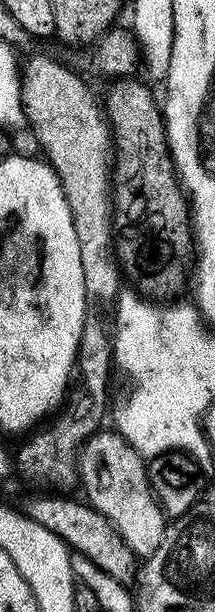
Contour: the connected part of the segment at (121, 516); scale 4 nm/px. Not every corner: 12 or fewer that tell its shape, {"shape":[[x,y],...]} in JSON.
{"shape":[[116,431],[79,453],[86,500],[146,559],[163,506],[145,458]]}

